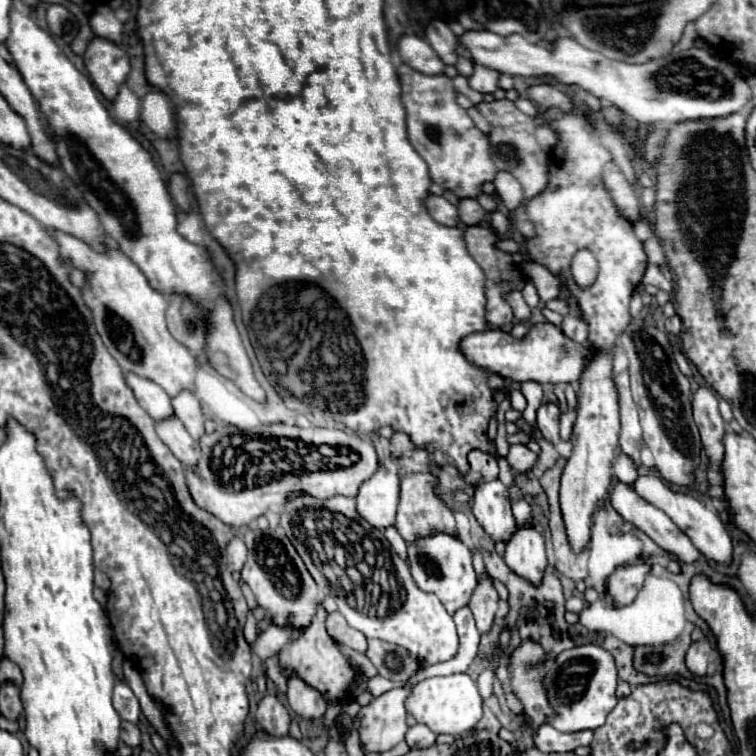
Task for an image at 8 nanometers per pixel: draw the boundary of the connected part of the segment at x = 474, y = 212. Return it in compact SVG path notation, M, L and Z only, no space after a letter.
M463 198L463 200L459 200L457 210L459 210L461 220L463 220L467 226L477 226L477 224L481 224L481 222L485 220L485 210L483 210L483 208L477 204L477 200L473 200L473 198Z

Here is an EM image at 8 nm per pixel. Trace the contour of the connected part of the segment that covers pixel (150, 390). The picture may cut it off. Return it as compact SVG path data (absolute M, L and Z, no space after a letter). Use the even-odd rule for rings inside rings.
M127 374L127 382L135 392L137 402L155 422L163 422L175 414L171 398L165 394L165 390L161 390L161 386L149 382L147 378L137 378L137 374Z

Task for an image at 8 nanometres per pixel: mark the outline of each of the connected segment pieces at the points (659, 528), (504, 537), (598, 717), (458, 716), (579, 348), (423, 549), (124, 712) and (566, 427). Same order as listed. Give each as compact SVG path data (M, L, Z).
M619 482L617 486L615 486L615 490L609 494L609 500L611 500L611 504L613 504L613 508L627 520L627 522L631 522L631 524L635 524L641 532L645 532L659 548L663 548L665 552L669 552L669 554L673 554L673 556L677 556L677 560L679 562L687 562L687 564L691 564L691 562L695 562L695 560L699 560L699 556L701 556L701 552L693 546L693 542L673 524L673 520L663 512L663 510L659 510L659 508L655 508L655 506L651 506L649 502L645 502L645 500L641 500L639 498L639 494L631 488L631 486L627 486L627 484L623 484L623 482Z
M501 480L479 484L475 488L475 502L471 510L477 522L495 542L509 542L517 532L517 524L511 514L509 490L501 484Z
M597 644L563 650L547 670L543 684L553 708L553 716L547 716L547 722L559 732L579 732L587 728L595 730L605 724L605 718L617 704L615 662L613 656Z
M469 674L435 676L423 682L417 682L411 690L411 696L405 702L405 708L409 714L415 716L417 722L429 726L435 734L465 736L475 730L477 722L483 716L483 700L475 680Z
M535 324L527 336L515 338L503 330L475 332L461 342L463 354L477 366L495 372L513 382L539 382L539 384L571 384L577 382L587 368L595 348L589 342L575 342L567 338L555 324Z
M433 534L429 538L419 538L417 542L409 544L409 568L415 584L429 594L435 594L443 608L449 614L469 604L471 594L477 586L477 576L471 564L471 552L457 536L449 534Z
M117 678L117 684L113 688L113 706L119 712L119 716L127 722L135 722L142 733L149 733L149 726L146 722L139 721L141 718L141 708L139 708L139 700L135 698L135 694L131 692L131 688L121 682Z
M569 410L561 416L561 440L569 440L571 438L571 430L575 424L575 412Z

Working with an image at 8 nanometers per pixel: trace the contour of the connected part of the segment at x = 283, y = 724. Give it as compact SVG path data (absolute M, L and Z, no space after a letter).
M265 696L257 708L257 724L269 736L287 736L291 718L279 696Z

